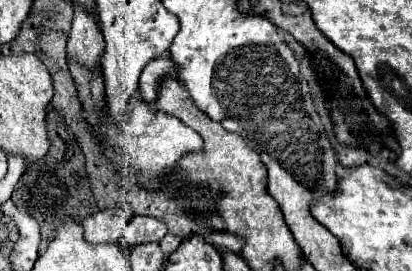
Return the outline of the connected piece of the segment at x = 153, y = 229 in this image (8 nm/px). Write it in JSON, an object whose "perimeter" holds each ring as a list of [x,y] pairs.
{"perimeter":[[[134,217],[130,219],[130,223],[126,223],[124,235],[118,243],[124,247],[124,251],[128,251],[130,247],[138,243],[162,241],[166,233],[168,233],[168,227],[162,221],[152,219],[152,217]]]}

